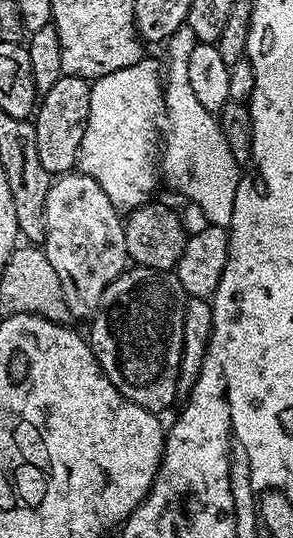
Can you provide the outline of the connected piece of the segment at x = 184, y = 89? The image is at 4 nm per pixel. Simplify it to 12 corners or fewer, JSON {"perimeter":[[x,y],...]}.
{"perimeter":[[194,29],[159,61],[91,80],[78,167],[131,213],[165,181],[227,228],[242,167],[186,65]]}

